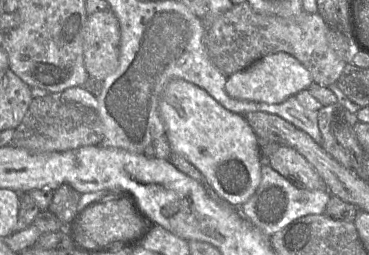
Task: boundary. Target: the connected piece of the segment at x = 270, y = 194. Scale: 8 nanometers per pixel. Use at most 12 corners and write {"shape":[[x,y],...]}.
{"shape":[[266,162],[242,215],[271,236],[323,214],[328,189],[294,186]]}

